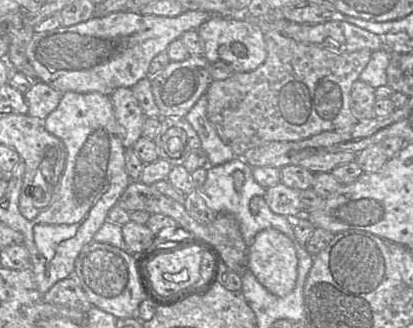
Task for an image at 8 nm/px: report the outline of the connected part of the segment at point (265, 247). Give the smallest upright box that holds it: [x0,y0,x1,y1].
[247,228,298,297]

